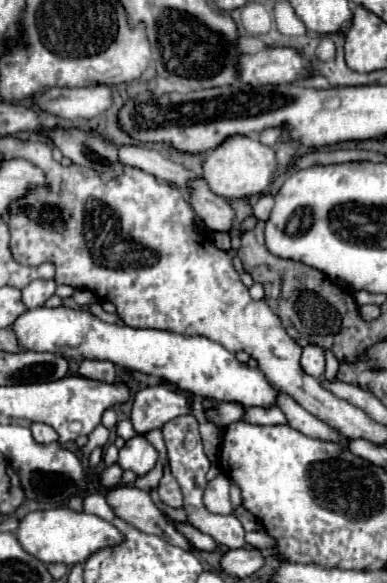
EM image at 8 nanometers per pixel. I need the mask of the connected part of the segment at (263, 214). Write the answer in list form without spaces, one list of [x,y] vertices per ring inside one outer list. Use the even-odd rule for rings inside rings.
[[[264,192],[264,194],[256,200],[256,204],[254,204],[254,216],[256,216],[258,220],[268,220],[272,206],[274,206],[274,196],[272,196],[270,192]]]

